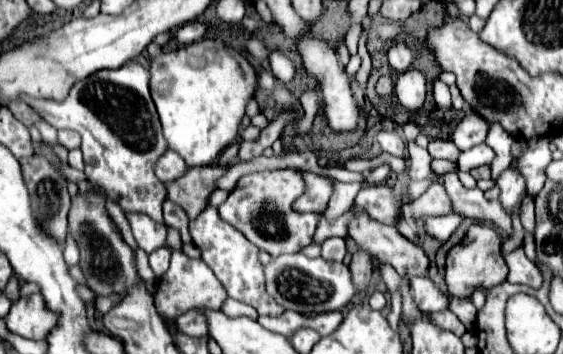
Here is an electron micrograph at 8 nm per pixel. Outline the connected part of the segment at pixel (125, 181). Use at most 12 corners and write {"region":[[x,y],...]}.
{"region":[[140,62],[64,100],[20,98],[82,136],[84,172],[162,224],[162,136]]}

